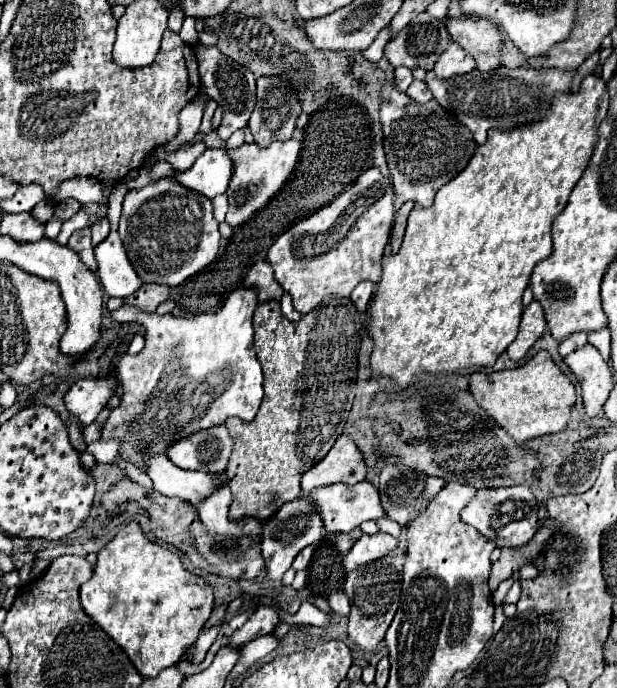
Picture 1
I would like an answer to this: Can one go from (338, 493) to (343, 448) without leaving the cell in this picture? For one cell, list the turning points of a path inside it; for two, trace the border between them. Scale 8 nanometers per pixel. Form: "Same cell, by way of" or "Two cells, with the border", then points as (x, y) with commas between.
Two cells, with the border (303, 492), (309, 493), (312, 489), (333, 485), (334, 483), (355, 485), (365, 480)

